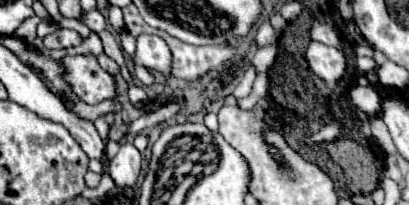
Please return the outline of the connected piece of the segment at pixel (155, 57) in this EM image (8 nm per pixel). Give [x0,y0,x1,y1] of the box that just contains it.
[133,35,171,75]

